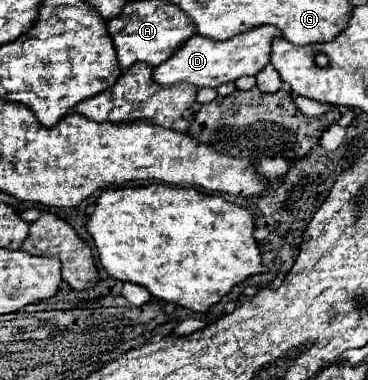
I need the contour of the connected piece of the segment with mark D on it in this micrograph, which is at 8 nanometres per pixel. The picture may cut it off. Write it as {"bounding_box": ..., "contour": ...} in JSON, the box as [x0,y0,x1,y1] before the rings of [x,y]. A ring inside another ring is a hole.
{"bounding_box":[153,26,281,88],"contour":[[[257,26],[229,40],[209,40],[203,36],[191,36],[189,40],[185,40],[183,46],[179,46],[171,54],[169,60],[153,68],[153,80],[159,86],[173,86],[179,82],[187,82],[197,88],[203,86],[217,88],[225,82],[235,82],[241,76],[255,76],[265,64],[269,64],[271,40],[277,36],[281,36],[281,32],[275,26]]]}

